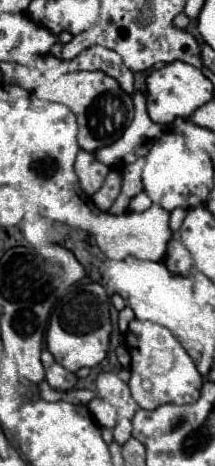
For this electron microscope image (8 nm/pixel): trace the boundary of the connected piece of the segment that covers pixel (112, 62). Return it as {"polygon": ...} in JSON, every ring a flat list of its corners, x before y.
{"polygon":[[91,46,85,52,81,52,75,60,59,64,59,74,77,70,101,70,107,76,115,78,127,94,133,94,133,72,123,64,121,56,109,48]]}

